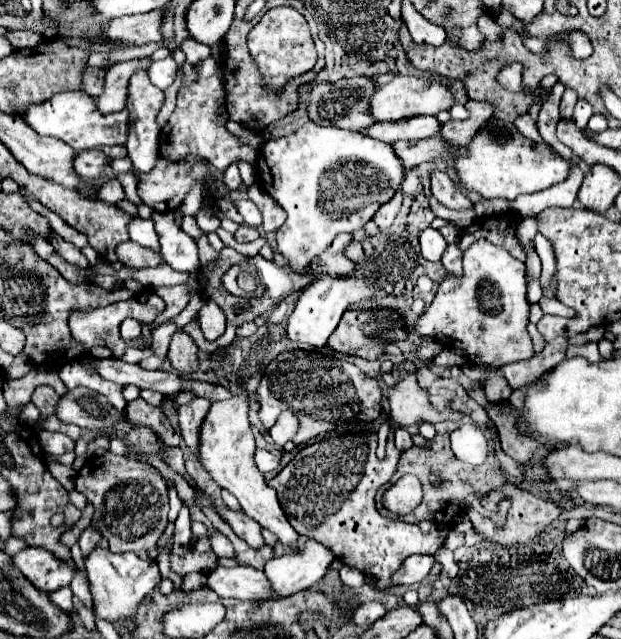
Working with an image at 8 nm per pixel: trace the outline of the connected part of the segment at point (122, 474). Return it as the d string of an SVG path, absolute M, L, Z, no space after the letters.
M111 452L89 458L75 480L77 492L95 506L91 526L101 530L111 552L135 552L145 562L155 562L157 540L167 526L167 482L149 466Z

